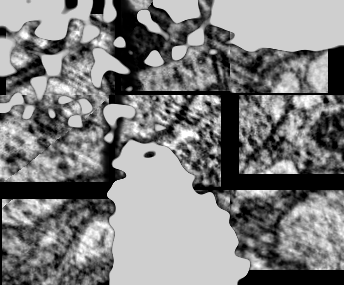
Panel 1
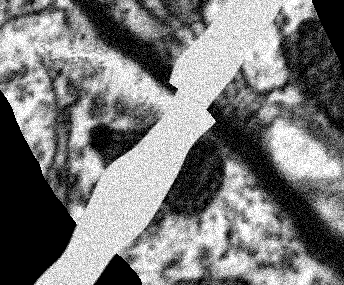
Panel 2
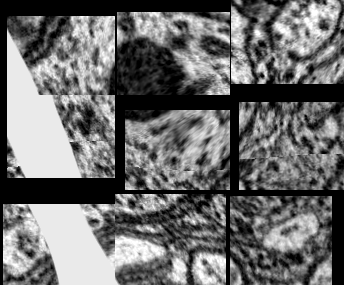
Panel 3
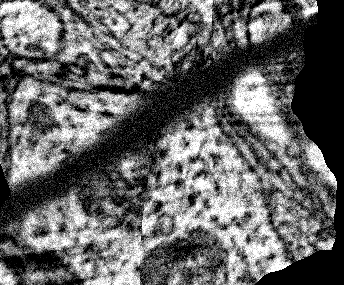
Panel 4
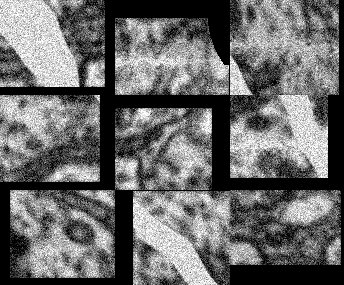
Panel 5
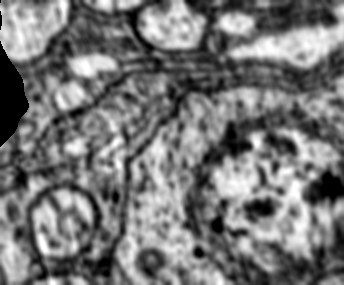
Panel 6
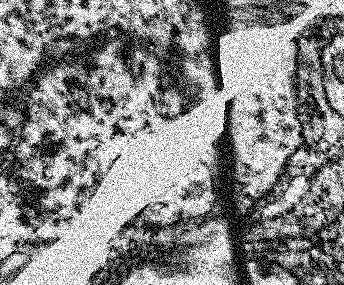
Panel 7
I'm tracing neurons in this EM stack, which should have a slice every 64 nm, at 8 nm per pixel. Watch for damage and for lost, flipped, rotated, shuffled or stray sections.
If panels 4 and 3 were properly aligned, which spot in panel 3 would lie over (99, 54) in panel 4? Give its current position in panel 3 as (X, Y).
(278, 111)

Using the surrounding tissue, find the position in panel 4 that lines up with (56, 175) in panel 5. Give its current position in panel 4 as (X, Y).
(248, 112)

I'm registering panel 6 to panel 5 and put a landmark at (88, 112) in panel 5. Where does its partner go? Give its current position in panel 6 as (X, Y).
(284, 118)

